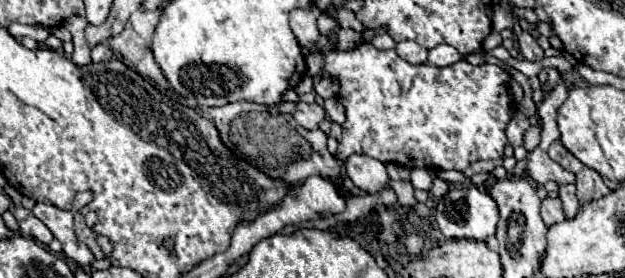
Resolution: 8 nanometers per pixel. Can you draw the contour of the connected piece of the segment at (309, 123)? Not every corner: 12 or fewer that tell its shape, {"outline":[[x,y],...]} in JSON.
{"outline":[[319,102],[297,104],[293,118],[307,130],[317,130],[325,120]]}

